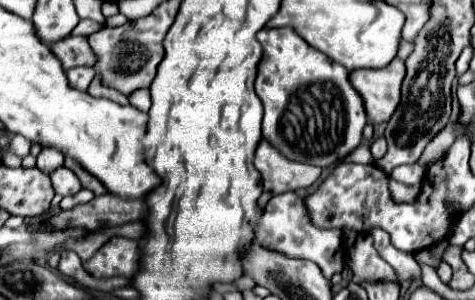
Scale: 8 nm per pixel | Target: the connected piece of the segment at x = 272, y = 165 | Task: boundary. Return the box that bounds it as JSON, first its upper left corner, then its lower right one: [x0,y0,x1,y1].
[255,139,321,210]

